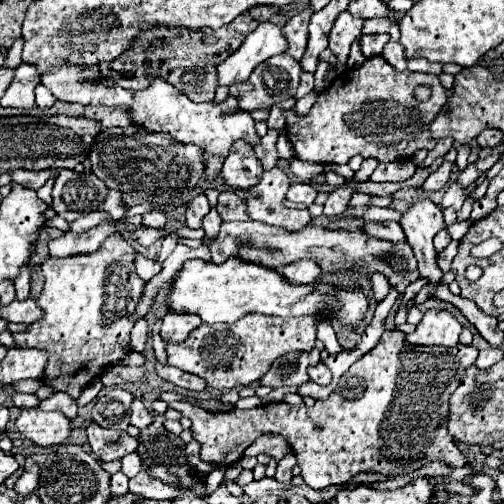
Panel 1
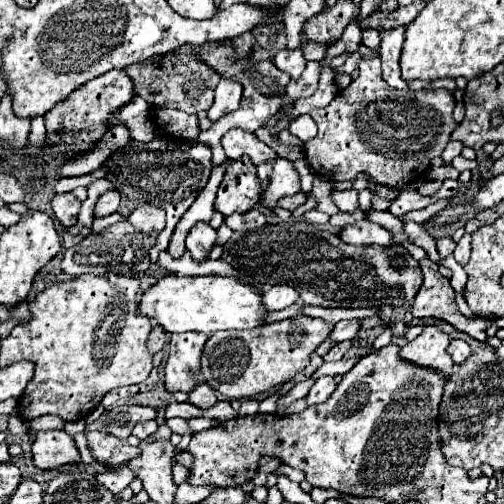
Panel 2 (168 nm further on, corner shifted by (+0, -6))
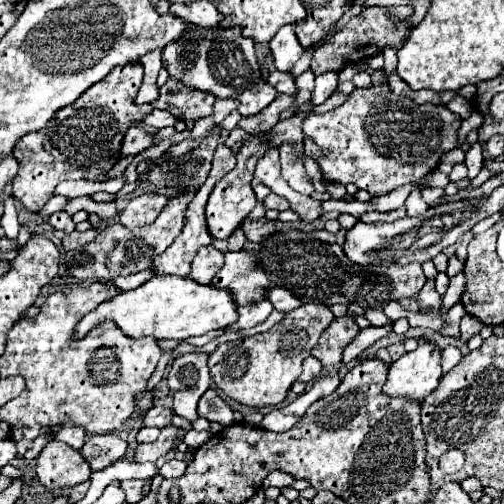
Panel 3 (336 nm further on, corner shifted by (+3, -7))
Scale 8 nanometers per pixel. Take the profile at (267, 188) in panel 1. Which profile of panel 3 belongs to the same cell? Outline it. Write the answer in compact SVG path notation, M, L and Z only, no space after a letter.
M284 143L280 147L280 165L282 165L282 177L294 191L298 191L302 195L314 193L314 187L304 169L304 153L302 151L298 153L288 143Z

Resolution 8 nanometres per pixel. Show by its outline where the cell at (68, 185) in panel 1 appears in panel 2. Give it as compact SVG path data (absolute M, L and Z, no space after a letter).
M69 192L69 194L57 194L51 202L51 208L57 216L57 220L69 228L69 226L75 226L77 224L77 214L79 214L79 208L81 208L81 202Z

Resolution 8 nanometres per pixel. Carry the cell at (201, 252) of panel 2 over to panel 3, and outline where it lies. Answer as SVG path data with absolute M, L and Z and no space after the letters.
M200 247L200 251L196 253L194 261L192 261L192 271L190 271L190 279L194 279L196 283L210 283L212 277L218 273L218 269L224 263L224 253L218 251L216 247Z

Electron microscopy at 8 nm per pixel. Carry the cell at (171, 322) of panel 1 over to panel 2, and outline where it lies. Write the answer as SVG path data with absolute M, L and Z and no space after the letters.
M171 334L169 358L165 364L167 392L191 392L205 382L199 372L205 342L205 334Z

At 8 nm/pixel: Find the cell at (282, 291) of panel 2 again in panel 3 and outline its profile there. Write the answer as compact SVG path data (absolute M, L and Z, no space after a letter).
M260 299L256 303L248 303L244 307L238 307L238 321L234 325L230 325L228 329L232 331L238 331L238 329L244 329L244 327L254 327L262 321L266 321L266 317L274 311L274 305L268 301L268 299Z

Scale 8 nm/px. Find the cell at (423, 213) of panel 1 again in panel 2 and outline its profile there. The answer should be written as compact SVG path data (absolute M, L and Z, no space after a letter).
M429 258L421 260L421 270L423 270L423 286L417 292L417 298L413 302L413 316L415 318L437 318L443 322L449 322L453 328L459 332L469 334L475 340L485 340L485 328L489 320L485 318L465 318L457 304L455 304L455 292L449 284L447 278L443 278L437 270L439 266L431 262Z

